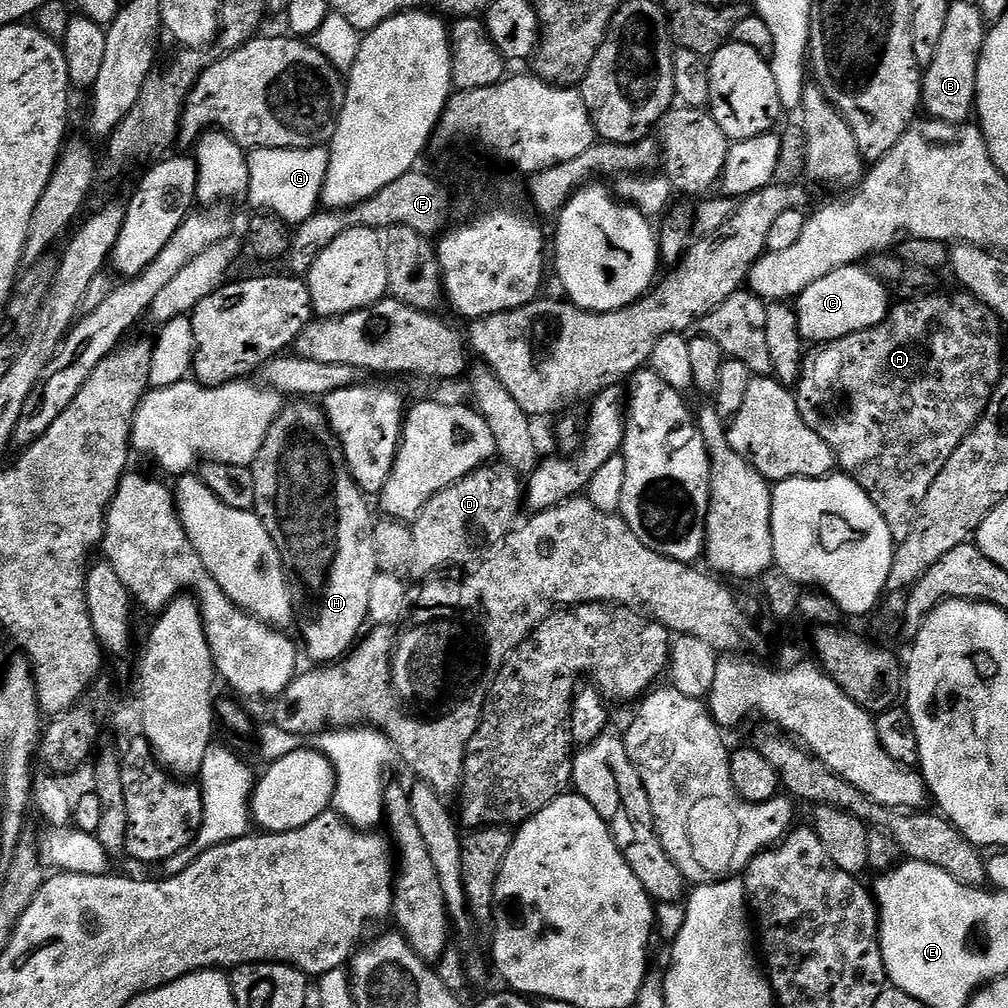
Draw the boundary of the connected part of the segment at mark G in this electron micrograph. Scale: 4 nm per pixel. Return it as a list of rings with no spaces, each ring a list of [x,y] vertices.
[[[327,147],[322,148],[253,148],[247,153],[248,179],[247,199],[252,200],[256,210],[263,210],[273,216],[281,216],[289,226],[295,226],[306,222],[321,207],[320,195],[326,182],[326,170],[328,169]]]

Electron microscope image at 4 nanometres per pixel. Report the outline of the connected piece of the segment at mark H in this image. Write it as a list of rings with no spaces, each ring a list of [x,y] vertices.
[[[308,398],[285,403],[250,467],[256,499],[254,511],[278,546],[299,595],[300,592],[304,595],[304,605],[298,608],[299,639],[302,644],[304,639],[317,665],[331,665],[348,655],[365,631],[364,624],[369,623],[370,586],[378,571],[372,537],[374,515],[368,509],[369,497],[354,482],[344,451],[340,449],[340,438],[333,434],[323,407]]]

